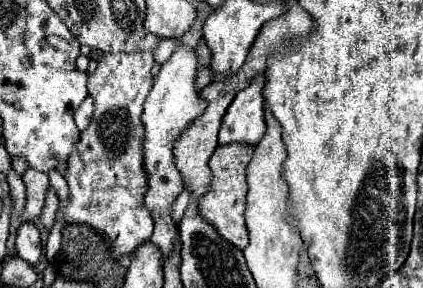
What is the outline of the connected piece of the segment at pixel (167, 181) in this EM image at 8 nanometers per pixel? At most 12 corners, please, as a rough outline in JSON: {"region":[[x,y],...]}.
{"region":[[178,44],[146,96],[142,154],[150,242],[180,244],[172,148],[206,110],[194,50]]}

